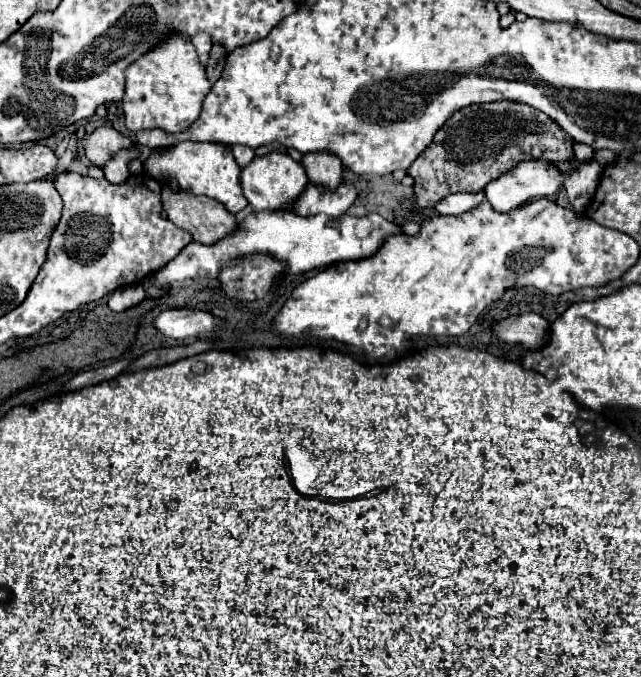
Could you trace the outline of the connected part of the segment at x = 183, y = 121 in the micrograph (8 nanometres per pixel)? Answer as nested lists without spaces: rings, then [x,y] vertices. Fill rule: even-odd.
[[[175,36],[165,40],[155,50],[141,56],[125,72],[125,124],[131,132],[145,128],[161,128],[165,132],[183,132],[187,130],[201,112],[201,102],[209,94],[211,84],[205,70],[201,68],[191,40]]]

